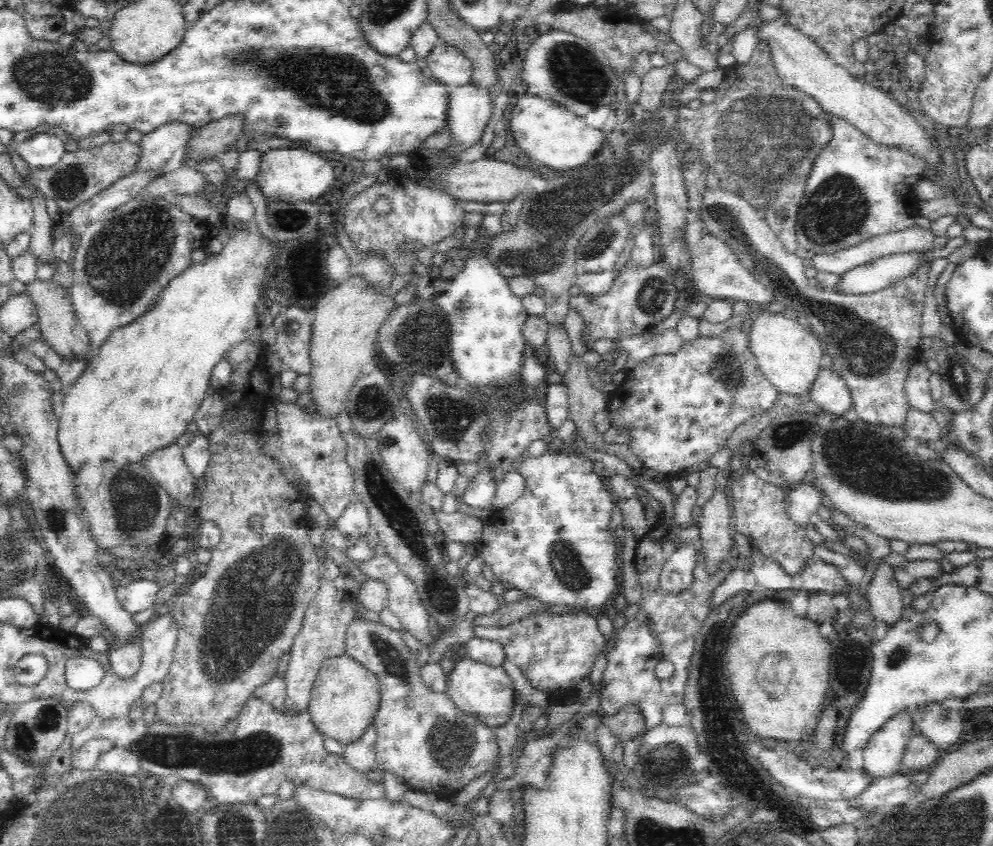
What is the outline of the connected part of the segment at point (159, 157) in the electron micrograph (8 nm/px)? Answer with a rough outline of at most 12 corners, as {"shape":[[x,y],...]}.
{"shape":[[172,120],[145,134],[135,170],[161,168],[192,132]]}

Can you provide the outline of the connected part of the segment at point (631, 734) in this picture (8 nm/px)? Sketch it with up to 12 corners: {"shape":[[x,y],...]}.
{"shape":[[634,705],[605,715],[603,725],[622,743],[641,737],[644,716]]}

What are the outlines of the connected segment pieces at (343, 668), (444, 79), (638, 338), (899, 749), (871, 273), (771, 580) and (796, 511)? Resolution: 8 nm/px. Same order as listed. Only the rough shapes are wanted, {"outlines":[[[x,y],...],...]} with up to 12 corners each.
{"outlines":[[[344,653],[322,663],[308,714],[348,747],[374,723],[376,674]],[[440,42],[425,58],[439,84],[470,83],[473,66],[458,48]],[[676,328],[646,331],[619,341],[626,371],[648,357],[676,354],[684,344]],[[909,710],[870,737],[864,767],[876,780],[899,773],[911,740]],[[902,252],[858,266],[840,277],[838,292],[886,288],[927,262]],[[752,542],[747,566],[757,584],[772,590],[791,588],[793,576],[760,554]],[[787,488],[790,517],[805,531],[822,514],[822,489]]]}

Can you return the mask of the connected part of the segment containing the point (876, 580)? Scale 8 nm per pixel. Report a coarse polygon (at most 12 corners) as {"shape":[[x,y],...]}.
{"shape":[[879,561],[865,600],[874,620],[900,620],[905,607],[893,566]]}

